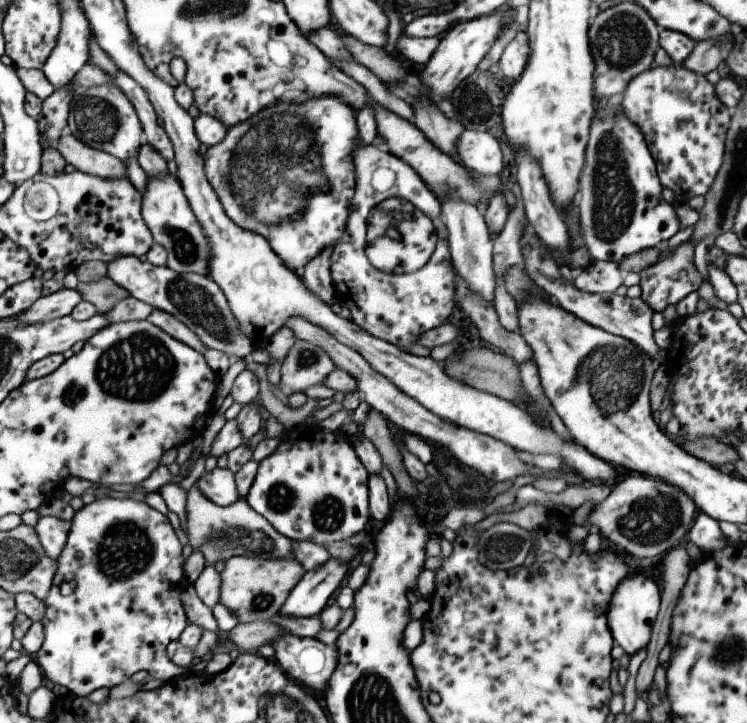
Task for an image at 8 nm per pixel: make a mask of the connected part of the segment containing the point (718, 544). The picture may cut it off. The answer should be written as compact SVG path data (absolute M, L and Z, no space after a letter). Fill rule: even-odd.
M703 513L694 516L693 524L687 530L687 536L689 542L697 546L705 555L721 550L728 542L721 533L718 522Z

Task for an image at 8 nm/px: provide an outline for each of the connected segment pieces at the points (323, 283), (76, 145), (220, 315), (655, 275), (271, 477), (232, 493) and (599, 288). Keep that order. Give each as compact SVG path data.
M329 246L323 248L317 256L313 256L309 262L303 266L302 278L307 290L313 292L313 296L319 296L321 302L331 306L337 302L334 298L334 288L329 274Z
M71 134L59 137L55 148L66 164L71 164L74 170L79 172L99 178L123 178L127 175L125 164L118 158L112 157L103 150L85 146Z
M134 256L113 258L106 264L106 276L111 278L119 288L123 288L129 297L136 298L152 309L169 313L182 322L207 349L218 350L231 362L248 359L250 352L255 352L259 344L253 345L239 330L239 322L233 318L222 290L211 281L207 275L201 276L195 272L177 274L167 265L151 266L151 263L141 262Z
M685 241L677 247L669 250L664 245L660 245L659 258L657 262L643 270L639 270L639 286L641 300L651 308L653 312L665 313L674 304L677 304L684 296L690 292L697 291L703 278L699 270L695 268L693 262L693 247L691 241Z
M339 430L313 438L311 432L296 442L278 441L275 450L257 464L243 500L281 536L326 546L368 527L371 519L368 472Z
M215 466L209 472L203 472L193 483L205 498L217 504L217 506L229 506L237 500L242 500L237 494L233 473L227 468Z
M590 261L591 267L581 269L577 285L587 294L611 294L619 288L623 273L619 272L616 262Z

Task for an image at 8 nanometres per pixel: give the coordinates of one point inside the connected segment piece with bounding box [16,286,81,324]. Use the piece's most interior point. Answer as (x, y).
(59, 303)

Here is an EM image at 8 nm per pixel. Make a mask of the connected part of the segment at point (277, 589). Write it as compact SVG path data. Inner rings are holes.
M237 555L224 562L220 572L219 600L238 623L267 621L280 612L291 589L305 574L303 566L294 558L255 558Z

